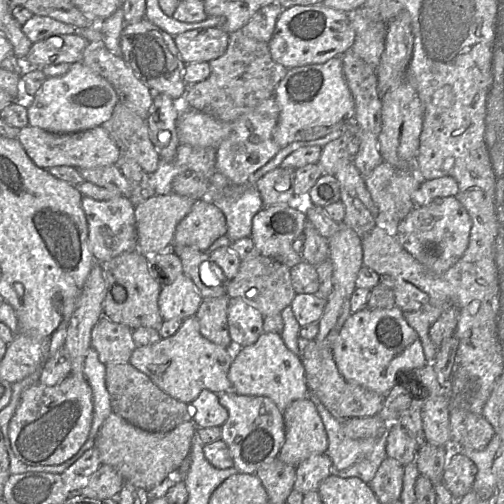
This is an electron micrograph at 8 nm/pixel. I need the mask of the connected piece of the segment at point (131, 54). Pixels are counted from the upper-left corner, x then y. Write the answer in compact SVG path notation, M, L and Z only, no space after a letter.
M147 18L125 24L120 39L121 56L135 75L154 93L162 93L182 102L187 90L184 81L186 63L182 60L174 36L160 29Z

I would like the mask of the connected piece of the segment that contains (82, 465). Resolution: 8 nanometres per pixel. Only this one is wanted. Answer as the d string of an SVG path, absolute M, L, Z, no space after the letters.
M93 446L69 466L61 474L63 483L70 492L69 495L77 493L84 487L89 478L97 471L101 464L99 451Z

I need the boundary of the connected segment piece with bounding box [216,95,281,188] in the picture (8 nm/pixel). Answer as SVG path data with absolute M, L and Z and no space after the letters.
M274 95L262 101L252 111L230 122L231 132L216 148L216 171L225 176L235 188L247 187L250 176L268 163L281 149L273 139L279 113Z

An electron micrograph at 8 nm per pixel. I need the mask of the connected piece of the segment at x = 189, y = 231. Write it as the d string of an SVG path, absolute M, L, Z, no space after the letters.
M209 197L200 198L177 225L173 245L207 251L217 239L227 236L227 232L226 217L221 209Z

